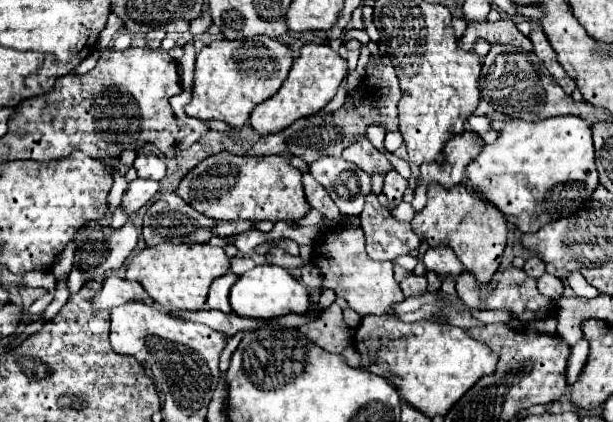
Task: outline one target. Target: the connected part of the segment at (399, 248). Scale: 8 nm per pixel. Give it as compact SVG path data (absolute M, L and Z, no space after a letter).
M376 194L366 196L366 206L360 214L360 228L366 234L366 250L374 260L394 262L398 256L420 248L418 238L408 222L396 220L378 200Z

